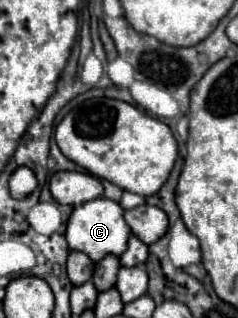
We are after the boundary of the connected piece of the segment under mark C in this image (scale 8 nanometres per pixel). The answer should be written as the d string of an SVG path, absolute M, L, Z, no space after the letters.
M98 197L94 201L86 201L74 207L68 219L68 229L66 229L68 247L86 253L92 261L98 261L106 255L122 255L122 251L126 251L128 237L130 237L130 227L124 221L124 209L116 201L106 197Z

